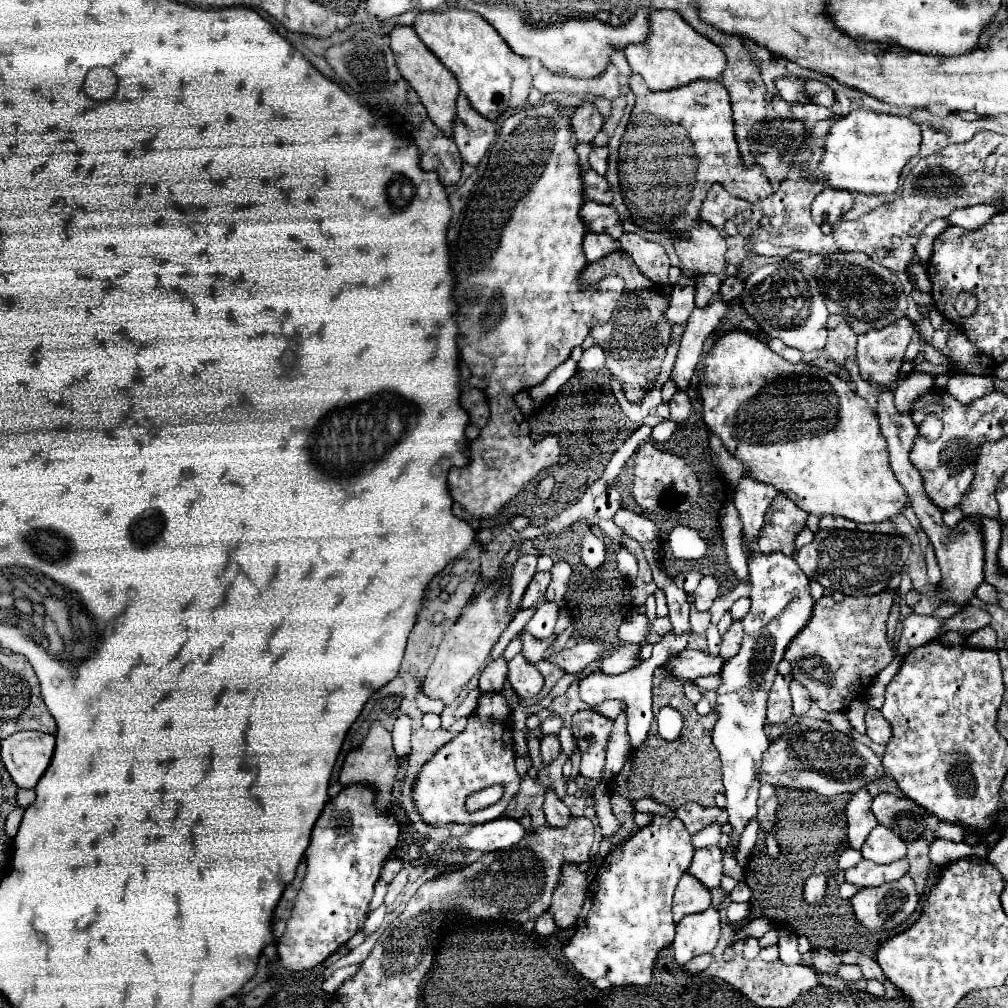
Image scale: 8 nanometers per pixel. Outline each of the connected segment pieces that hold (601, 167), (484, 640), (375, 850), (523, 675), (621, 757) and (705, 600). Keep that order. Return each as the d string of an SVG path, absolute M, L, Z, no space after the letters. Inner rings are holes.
M592 148L588 164L600 176L604 176L604 172L606 172L606 160L608 160L608 148Z
M478 582L474 590L474 598L470 604L464 606L458 622L450 628L450 632L444 636L436 658L432 662L432 668L428 670L428 676L424 680L424 694L430 698L438 698L444 704L452 704L460 698L462 690L470 682L472 676L476 676L484 664L488 662L488 654L492 646L498 642L500 634L512 620L512 614L518 610L508 610L508 584L500 590L500 586L490 586L486 582Z
M350 784L342 790L342 800L338 800L338 796L336 800L328 800L320 818L316 820L312 842L306 850L306 864L308 864L306 878L294 902L286 930L278 940L278 956L286 968L290 970L314 968L316 964L324 962L330 954L334 954L340 946L344 946L348 938L352 938L352 934L358 930L358 924L366 918L366 910L374 894L374 884L380 876L384 862L398 844L398 836L400 836L400 822L394 818L394 814L378 810L374 788L364 784Z
M518 654L512 658L512 662L508 662L508 682L512 684L514 692L526 700L542 688L544 678L532 664L528 664L528 660L524 660L522 654Z
M624 700L623 702L622 716L616 718L616 728L612 730L612 740L608 742L608 750L606 750L606 768L604 768L603 773L603 783L605 784L611 782L611 778L614 778L622 770L624 762L630 756L630 740L628 740L626 717L627 705Z
M704 576L698 584L698 588L694 590L694 602L692 606L698 610L698 612L706 612L712 602L720 596L718 592L718 582L712 578L712 576Z

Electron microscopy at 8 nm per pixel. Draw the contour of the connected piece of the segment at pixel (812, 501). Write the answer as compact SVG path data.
M732 330L724 334L704 358L698 390L702 398L702 418L708 430L744 464L750 478L772 484L804 512L814 516L832 514L854 522L882 522L902 514L908 496L890 468L878 418L866 400L852 392L836 374L806 362L790 364L748 332Z

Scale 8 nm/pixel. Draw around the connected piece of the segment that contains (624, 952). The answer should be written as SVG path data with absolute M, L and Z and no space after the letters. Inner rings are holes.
M654 816L654 820L632 834L628 840L620 842L598 868L596 880L590 884L590 892L584 900L582 914L576 922L576 932L570 942L562 948L566 962L588 982L598 978L608 978L612 986L646 986L652 980L654 960L662 948L674 940L674 920L672 920L672 894L680 876L692 864L694 848L692 836L678 818Z

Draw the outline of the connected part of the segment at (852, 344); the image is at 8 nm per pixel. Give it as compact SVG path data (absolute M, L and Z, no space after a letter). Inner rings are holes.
M842 316L828 318L828 342L822 352L810 352L810 358L818 358L820 354L830 356L836 364L844 364L848 356L856 354L856 334L848 326Z

